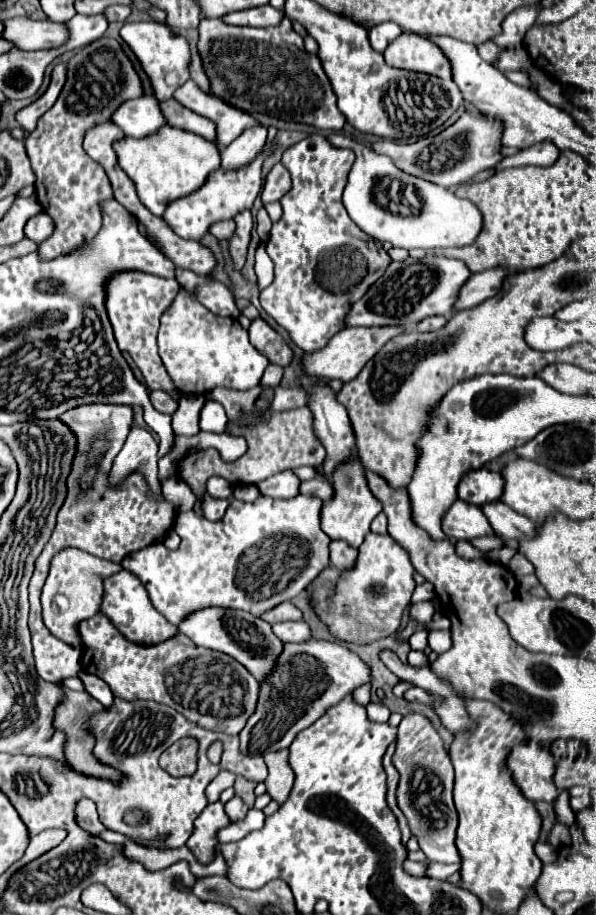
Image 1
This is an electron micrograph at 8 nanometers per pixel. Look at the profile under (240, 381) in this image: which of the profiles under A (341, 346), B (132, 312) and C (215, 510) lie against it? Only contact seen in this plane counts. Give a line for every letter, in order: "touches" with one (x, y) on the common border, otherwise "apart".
A: apart
B: touches (157, 347)
C: apart

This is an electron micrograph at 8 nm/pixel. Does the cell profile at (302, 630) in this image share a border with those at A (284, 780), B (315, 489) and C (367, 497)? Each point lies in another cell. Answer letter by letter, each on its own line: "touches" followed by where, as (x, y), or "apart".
A: apart
B: apart
C: apart

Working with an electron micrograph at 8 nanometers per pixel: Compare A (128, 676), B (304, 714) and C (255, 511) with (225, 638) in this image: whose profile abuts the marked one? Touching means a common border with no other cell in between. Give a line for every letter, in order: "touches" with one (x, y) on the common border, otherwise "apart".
A: touches (221, 652)
B: touches (274, 665)
C: touches (219, 607)

